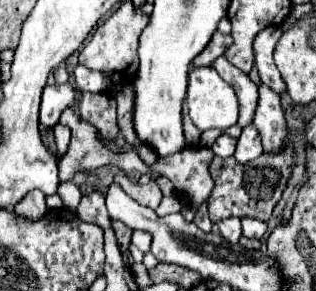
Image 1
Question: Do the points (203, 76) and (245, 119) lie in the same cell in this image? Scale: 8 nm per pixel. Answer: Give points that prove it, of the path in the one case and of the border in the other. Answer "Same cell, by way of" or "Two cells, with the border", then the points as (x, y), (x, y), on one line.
Two cells, with the border (212, 66), (218, 72), (218, 75), (226, 83), (229, 83), (236, 92), (236, 97), (239, 101), (239, 119), (237, 124)

